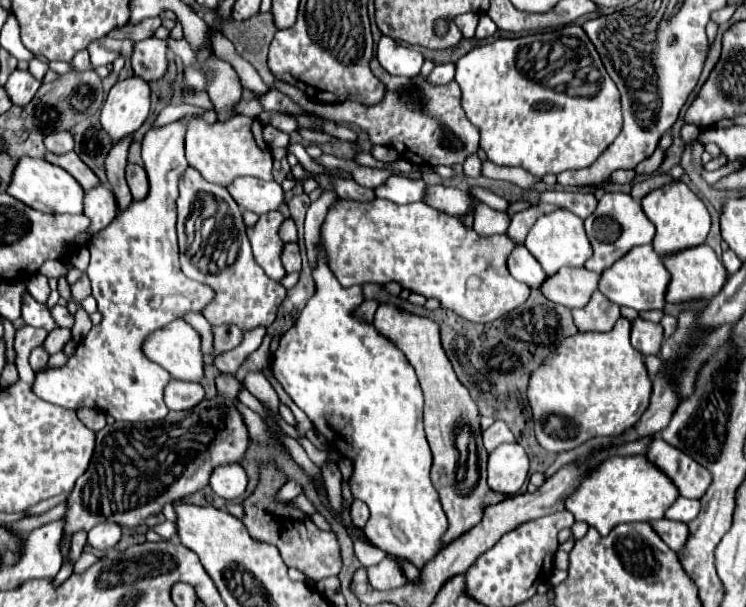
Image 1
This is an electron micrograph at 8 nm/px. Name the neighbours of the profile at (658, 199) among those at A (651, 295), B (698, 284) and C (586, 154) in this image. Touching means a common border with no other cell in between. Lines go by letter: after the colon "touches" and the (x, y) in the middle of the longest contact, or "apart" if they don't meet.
A: touches (656, 251)
B: touches (684, 250)
C: apart

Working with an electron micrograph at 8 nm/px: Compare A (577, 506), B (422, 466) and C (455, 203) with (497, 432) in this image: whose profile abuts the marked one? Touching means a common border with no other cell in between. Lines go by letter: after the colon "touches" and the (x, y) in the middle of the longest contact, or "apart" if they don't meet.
A: apart
B: apart
C: apart

